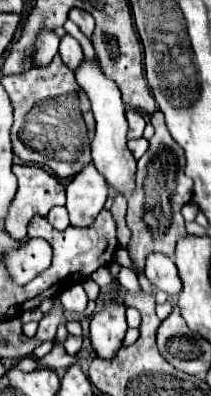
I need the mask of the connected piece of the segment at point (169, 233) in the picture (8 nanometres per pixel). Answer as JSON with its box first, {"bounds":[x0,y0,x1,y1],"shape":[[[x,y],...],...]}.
{"bounds":[128,111,192,269],"shape":[[[154,111],[150,115],[150,123],[154,125],[156,133],[150,139],[148,151],[138,159],[138,173],[136,173],[136,191],[128,201],[128,215],[132,239],[128,243],[128,251],[132,261],[138,269],[144,267],[144,259],[152,251],[160,251],[164,255],[174,255],[174,247],[178,237],[186,235],[184,217],[180,213],[182,205],[192,199],[192,181],[184,175],[184,149],[172,139],[166,129],[162,111]]]}

